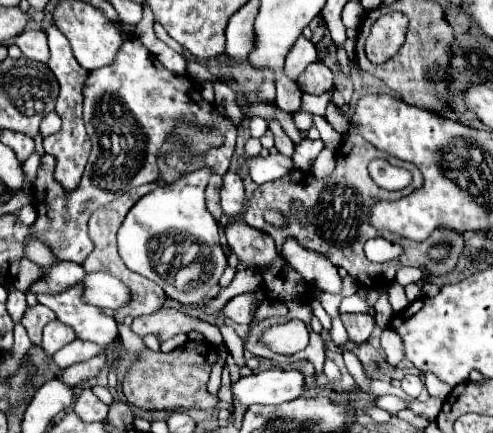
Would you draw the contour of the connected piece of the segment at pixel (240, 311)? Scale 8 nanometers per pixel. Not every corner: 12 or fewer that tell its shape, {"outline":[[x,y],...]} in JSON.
{"outline":[[254,294],[232,298],[222,310],[236,324],[252,322]]}

